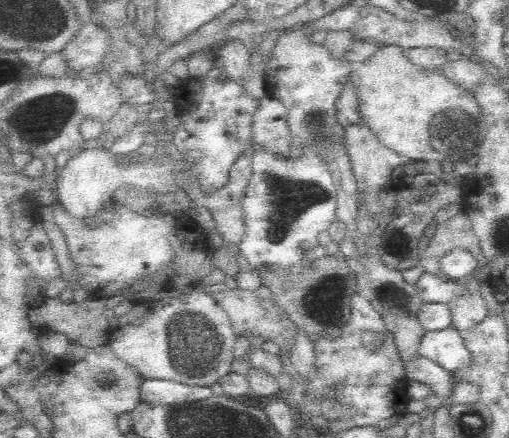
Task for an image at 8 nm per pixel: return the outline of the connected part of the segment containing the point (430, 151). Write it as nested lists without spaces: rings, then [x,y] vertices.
[[[379,45],[376,52],[373,52],[365,62],[361,63],[361,66],[357,70],[350,71],[351,76],[349,76],[349,83],[351,83],[351,87],[355,87],[355,93],[357,93],[361,123],[365,124],[383,144],[387,145],[387,148],[393,148],[396,154],[407,156],[407,158],[414,161],[422,160],[430,163],[436,161],[442,162],[446,159],[454,163],[473,156],[475,152],[477,152],[478,147],[481,146],[485,132],[485,125],[480,109],[478,108],[472,91],[465,90],[454,82],[449,82],[449,80],[443,76],[441,70],[441,67],[435,68],[435,70],[423,70],[423,67],[415,66],[412,61],[409,62],[408,56],[405,56],[404,50],[400,46]]]

